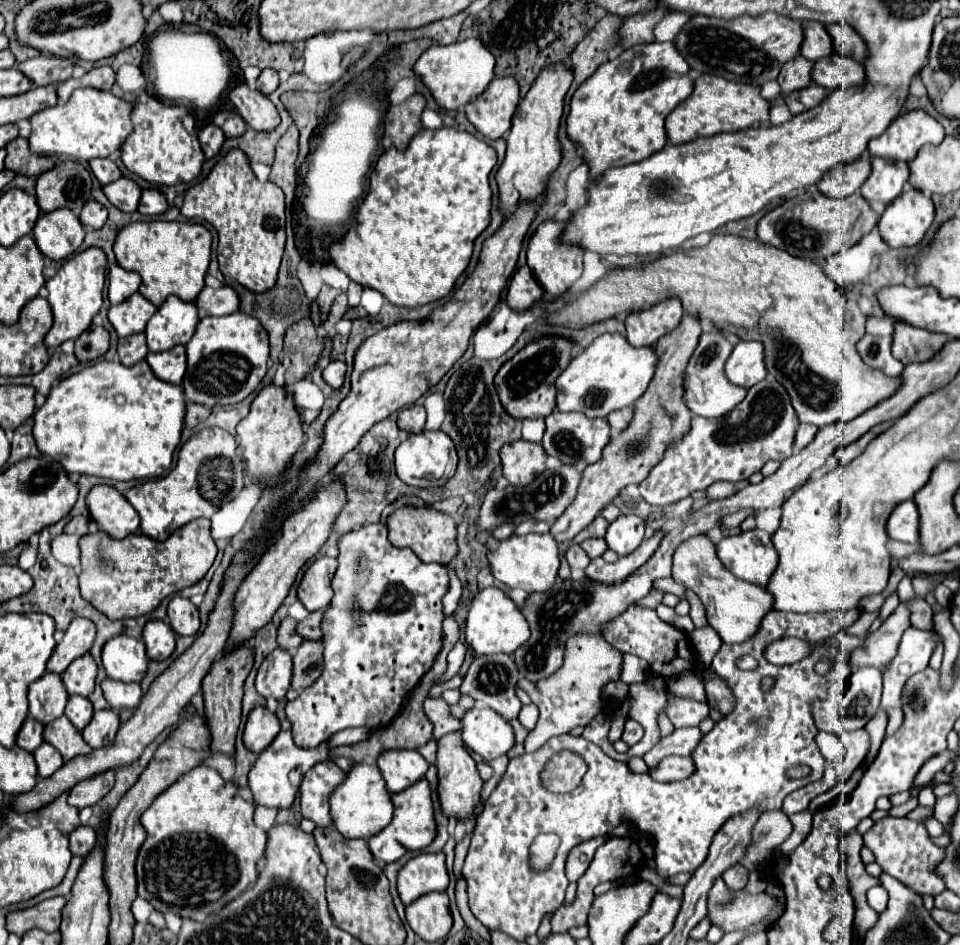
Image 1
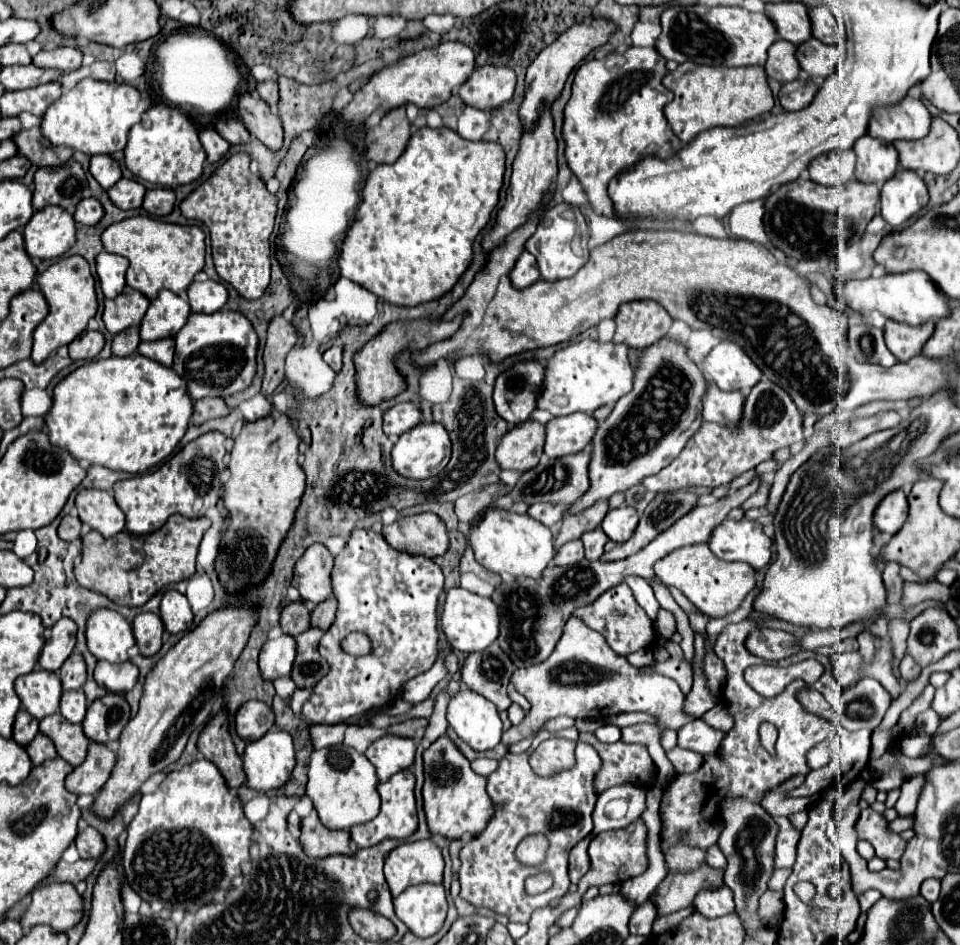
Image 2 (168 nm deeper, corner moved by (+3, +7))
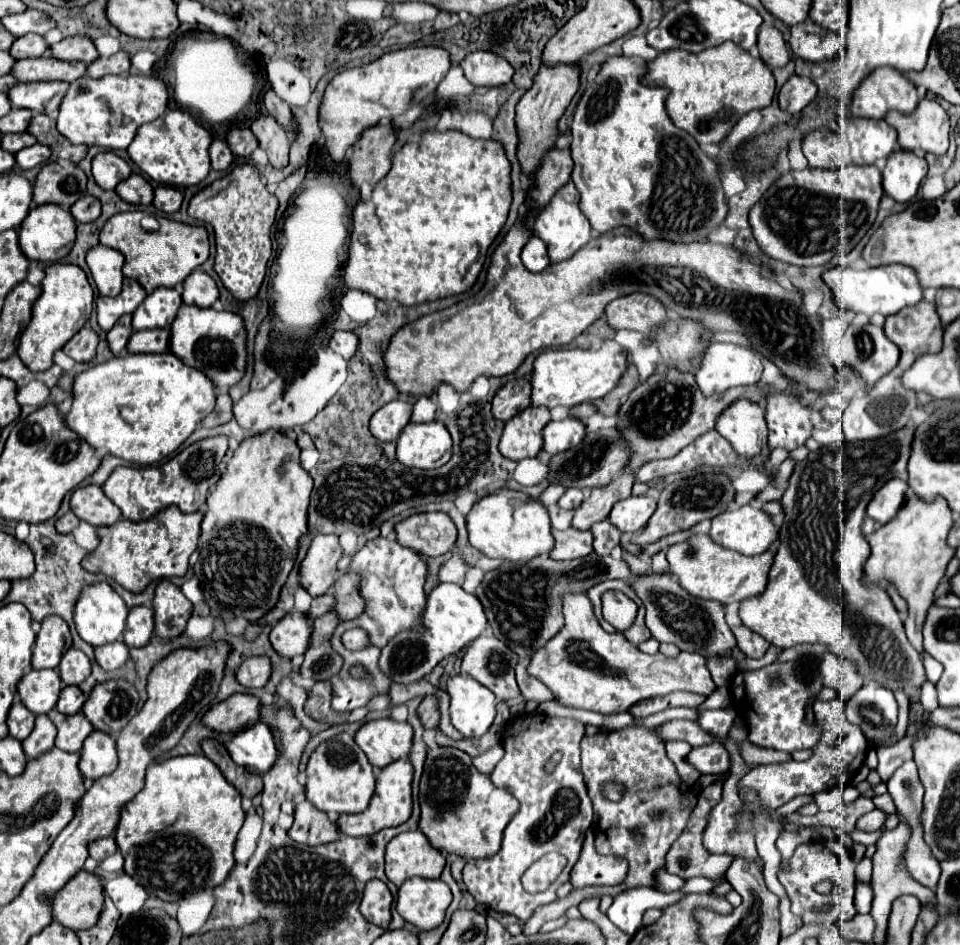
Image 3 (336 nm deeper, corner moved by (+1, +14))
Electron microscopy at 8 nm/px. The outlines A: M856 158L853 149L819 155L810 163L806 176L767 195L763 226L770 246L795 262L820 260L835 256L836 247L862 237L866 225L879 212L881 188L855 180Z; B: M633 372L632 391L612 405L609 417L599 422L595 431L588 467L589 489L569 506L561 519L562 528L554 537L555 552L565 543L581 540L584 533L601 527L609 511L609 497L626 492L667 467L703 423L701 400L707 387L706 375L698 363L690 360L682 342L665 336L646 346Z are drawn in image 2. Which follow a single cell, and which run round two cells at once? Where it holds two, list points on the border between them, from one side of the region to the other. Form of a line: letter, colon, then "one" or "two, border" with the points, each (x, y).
A: two, border (805, 176), (819, 184), (828, 186), (835, 186), (854, 180)
B: two, border (606, 501), (599, 500), (575, 514), (567, 514)

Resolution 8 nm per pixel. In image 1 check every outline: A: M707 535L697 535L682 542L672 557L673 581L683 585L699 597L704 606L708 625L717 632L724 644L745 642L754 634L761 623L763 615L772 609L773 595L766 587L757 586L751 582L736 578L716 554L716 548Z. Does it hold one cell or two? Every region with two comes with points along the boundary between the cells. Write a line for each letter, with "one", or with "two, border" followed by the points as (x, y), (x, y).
A: one

